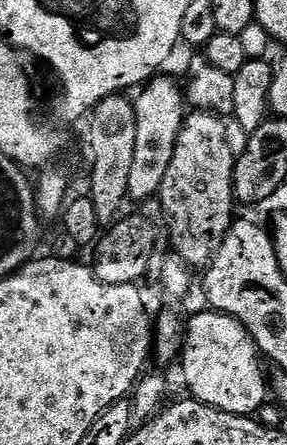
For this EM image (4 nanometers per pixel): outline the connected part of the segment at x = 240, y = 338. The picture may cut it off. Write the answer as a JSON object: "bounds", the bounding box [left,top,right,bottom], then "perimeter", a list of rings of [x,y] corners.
{"bounds":[181,311,269,417],"perimeter":[[[218,311],[206,312],[197,314],[185,325],[181,361],[183,357],[183,381],[191,392],[188,394],[209,407],[236,413],[238,417],[258,414],[268,404],[269,381],[265,373],[263,377],[264,362],[254,339],[235,317]]]}

